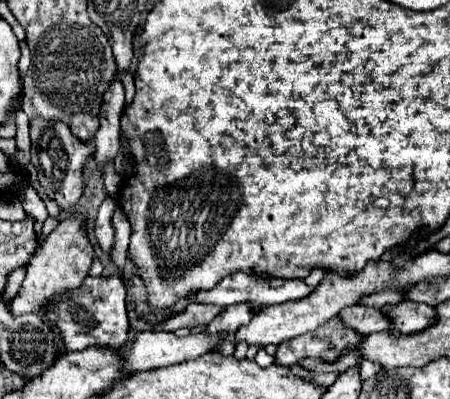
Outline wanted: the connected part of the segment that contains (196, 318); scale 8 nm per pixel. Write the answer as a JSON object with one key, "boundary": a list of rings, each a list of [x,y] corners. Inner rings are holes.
{"boundary":[[[188,303],[188,307],[186,307],[184,311],[170,315],[164,323],[156,325],[154,331],[176,331],[176,329],[180,329],[180,327],[200,329],[200,327],[208,325],[220,311],[222,311],[222,307],[218,307],[218,305]]]}

